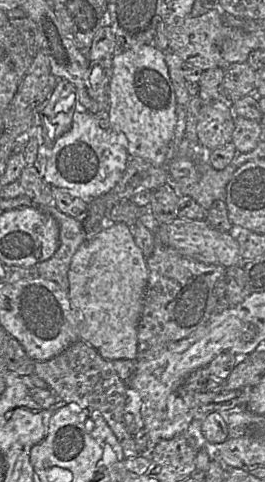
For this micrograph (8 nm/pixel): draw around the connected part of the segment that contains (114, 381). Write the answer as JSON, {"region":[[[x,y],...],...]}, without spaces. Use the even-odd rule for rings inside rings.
{"region":[[[80,339],[71,344],[61,354],[50,360],[35,361],[34,373],[45,381],[58,399],[64,403],[76,403],[82,409],[87,409],[88,413],[91,413],[92,411],[99,411],[119,440],[126,458],[141,455],[136,448],[134,437],[127,431],[124,422],[124,413],[128,398],[127,384],[119,377],[113,363],[102,358],[95,348]]]}

